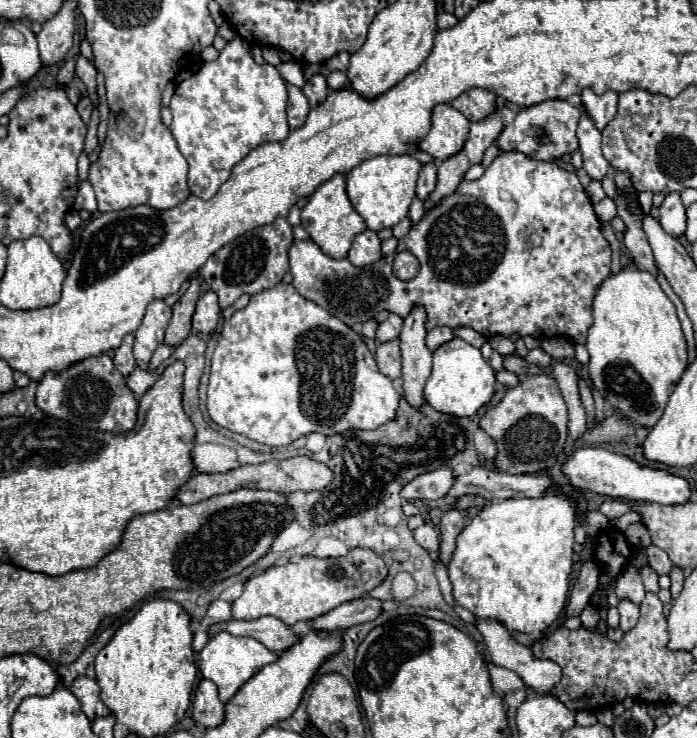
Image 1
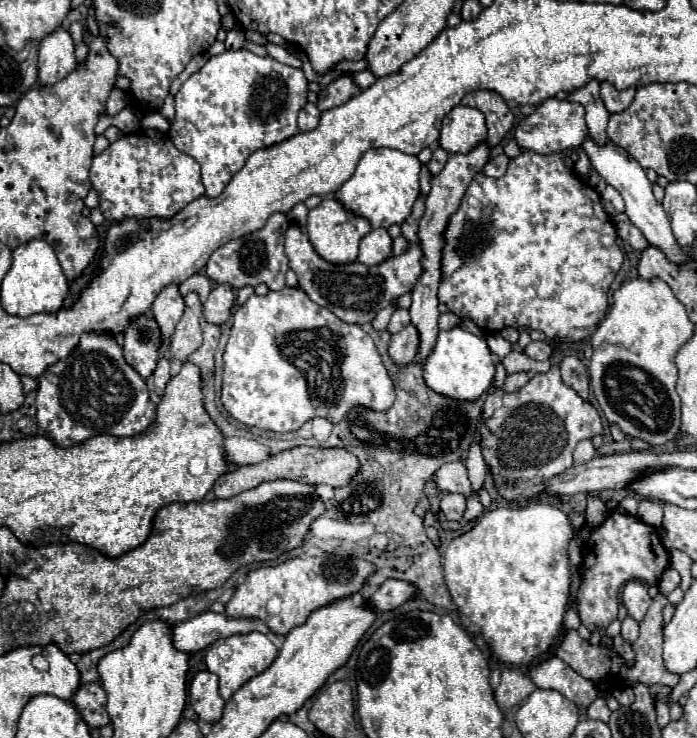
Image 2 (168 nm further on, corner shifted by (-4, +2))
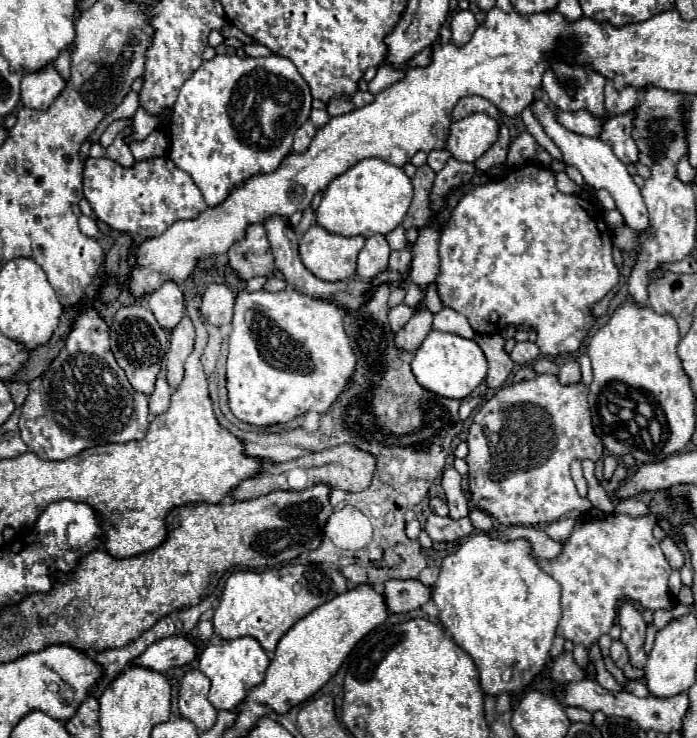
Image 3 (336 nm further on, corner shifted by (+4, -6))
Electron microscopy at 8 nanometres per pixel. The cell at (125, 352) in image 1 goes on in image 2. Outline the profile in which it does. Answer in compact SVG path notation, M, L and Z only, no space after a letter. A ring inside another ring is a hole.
M152 312L132 316L124 328L124 358L146 380L160 358L160 328Z

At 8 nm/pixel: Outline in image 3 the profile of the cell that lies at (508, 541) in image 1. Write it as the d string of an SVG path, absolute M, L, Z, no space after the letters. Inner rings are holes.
M486 532L470 536L462 546L442 560L440 578L432 588L432 598L440 610L438 618L452 634L454 642L466 650L478 672L486 694L498 696L502 692L520 692L544 668L556 626L560 622L560 584L546 574L532 554L532 544L526 538L500 540Z

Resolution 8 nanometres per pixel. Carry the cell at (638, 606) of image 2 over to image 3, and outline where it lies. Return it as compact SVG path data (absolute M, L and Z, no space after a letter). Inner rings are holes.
M624 600L620 606L618 624L622 628L620 640L626 644L626 648L630 652L630 662L634 666L644 666L646 654L642 650L642 644L644 644L644 634L646 634L646 622L630 600Z

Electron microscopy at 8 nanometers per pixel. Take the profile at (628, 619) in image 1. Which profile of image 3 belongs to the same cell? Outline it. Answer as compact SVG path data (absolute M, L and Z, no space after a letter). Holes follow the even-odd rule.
M614 640L614 642L612 642L612 648L610 648L610 658L614 660L614 664L616 664L618 668L624 668L624 664L628 664L630 656L628 656L626 646L624 646L620 640Z

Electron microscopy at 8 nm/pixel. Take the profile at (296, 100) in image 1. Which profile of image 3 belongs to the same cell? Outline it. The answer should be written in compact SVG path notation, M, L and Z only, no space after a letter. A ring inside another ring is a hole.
M310 120L304 122L294 134L294 150L304 152L310 146L310 140L314 138L314 132L316 132L316 126Z

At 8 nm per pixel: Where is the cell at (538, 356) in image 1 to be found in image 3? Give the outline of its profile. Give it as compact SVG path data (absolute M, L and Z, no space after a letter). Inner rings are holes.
M518 342L514 346L514 350L510 352L510 358L520 364L520 366L526 366L526 364L532 364L536 358L540 356L540 350L534 342Z

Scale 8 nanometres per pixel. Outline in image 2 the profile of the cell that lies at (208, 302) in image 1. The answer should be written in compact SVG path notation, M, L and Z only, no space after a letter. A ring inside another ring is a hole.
M218 284L206 304L204 304L204 316L212 324L224 324L234 308L234 290L228 284Z

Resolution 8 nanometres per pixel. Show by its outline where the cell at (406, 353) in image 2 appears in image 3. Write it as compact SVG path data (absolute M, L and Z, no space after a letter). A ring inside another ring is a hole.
M416 310L414 316L410 318L410 322L400 332L396 332L396 336L394 336L396 348L406 350L406 352L416 352L430 330L432 330L430 310Z

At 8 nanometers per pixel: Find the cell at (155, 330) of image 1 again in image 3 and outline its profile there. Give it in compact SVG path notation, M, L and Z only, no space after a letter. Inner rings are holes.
M164 282L156 292L148 296L148 308L156 316L158 324L172 330L184 314L184 294L174 282Z

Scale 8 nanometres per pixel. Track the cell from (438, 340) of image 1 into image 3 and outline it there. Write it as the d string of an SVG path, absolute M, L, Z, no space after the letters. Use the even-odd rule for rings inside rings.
M442 308L442 310L434 316L432 328L434 328L434 330L438 330L438 332L458 334L458 336L468 338L468 340L472 340L472 338L474 338L474 330L470 328L468 318L466 318L466 316L462 316L462 314L458 314L456 310L450 310L450 308Z

